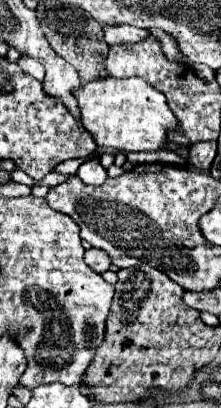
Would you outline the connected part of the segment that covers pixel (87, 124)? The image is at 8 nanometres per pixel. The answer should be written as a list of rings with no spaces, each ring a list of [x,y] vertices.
[[[140,77],[128,79],[96,79],[74,91],[80,107],[84,129],[92,135],[98,147],[112,147],[118,151],[158,151],[168,145],[166,131],[174,129],[174,115],[166,97]]]

